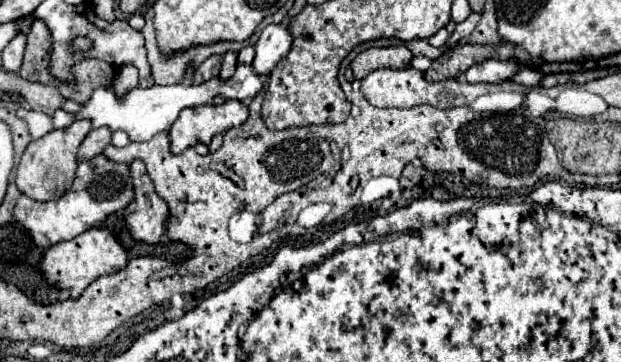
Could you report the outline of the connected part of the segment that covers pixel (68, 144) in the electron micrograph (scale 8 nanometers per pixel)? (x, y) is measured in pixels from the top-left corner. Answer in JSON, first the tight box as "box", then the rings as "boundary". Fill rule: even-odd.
{"box":[16,119,92,201],"boundary":[[[76,119],[72,125],[64,129],[52,129],[48,135],[32,141],[26,147],[18,165],[18,173],[16,173],[18,189],[34,201],[52,201],[62,197],[76,179],[78,149],[90,131],[92,131],[90,119]]]}

